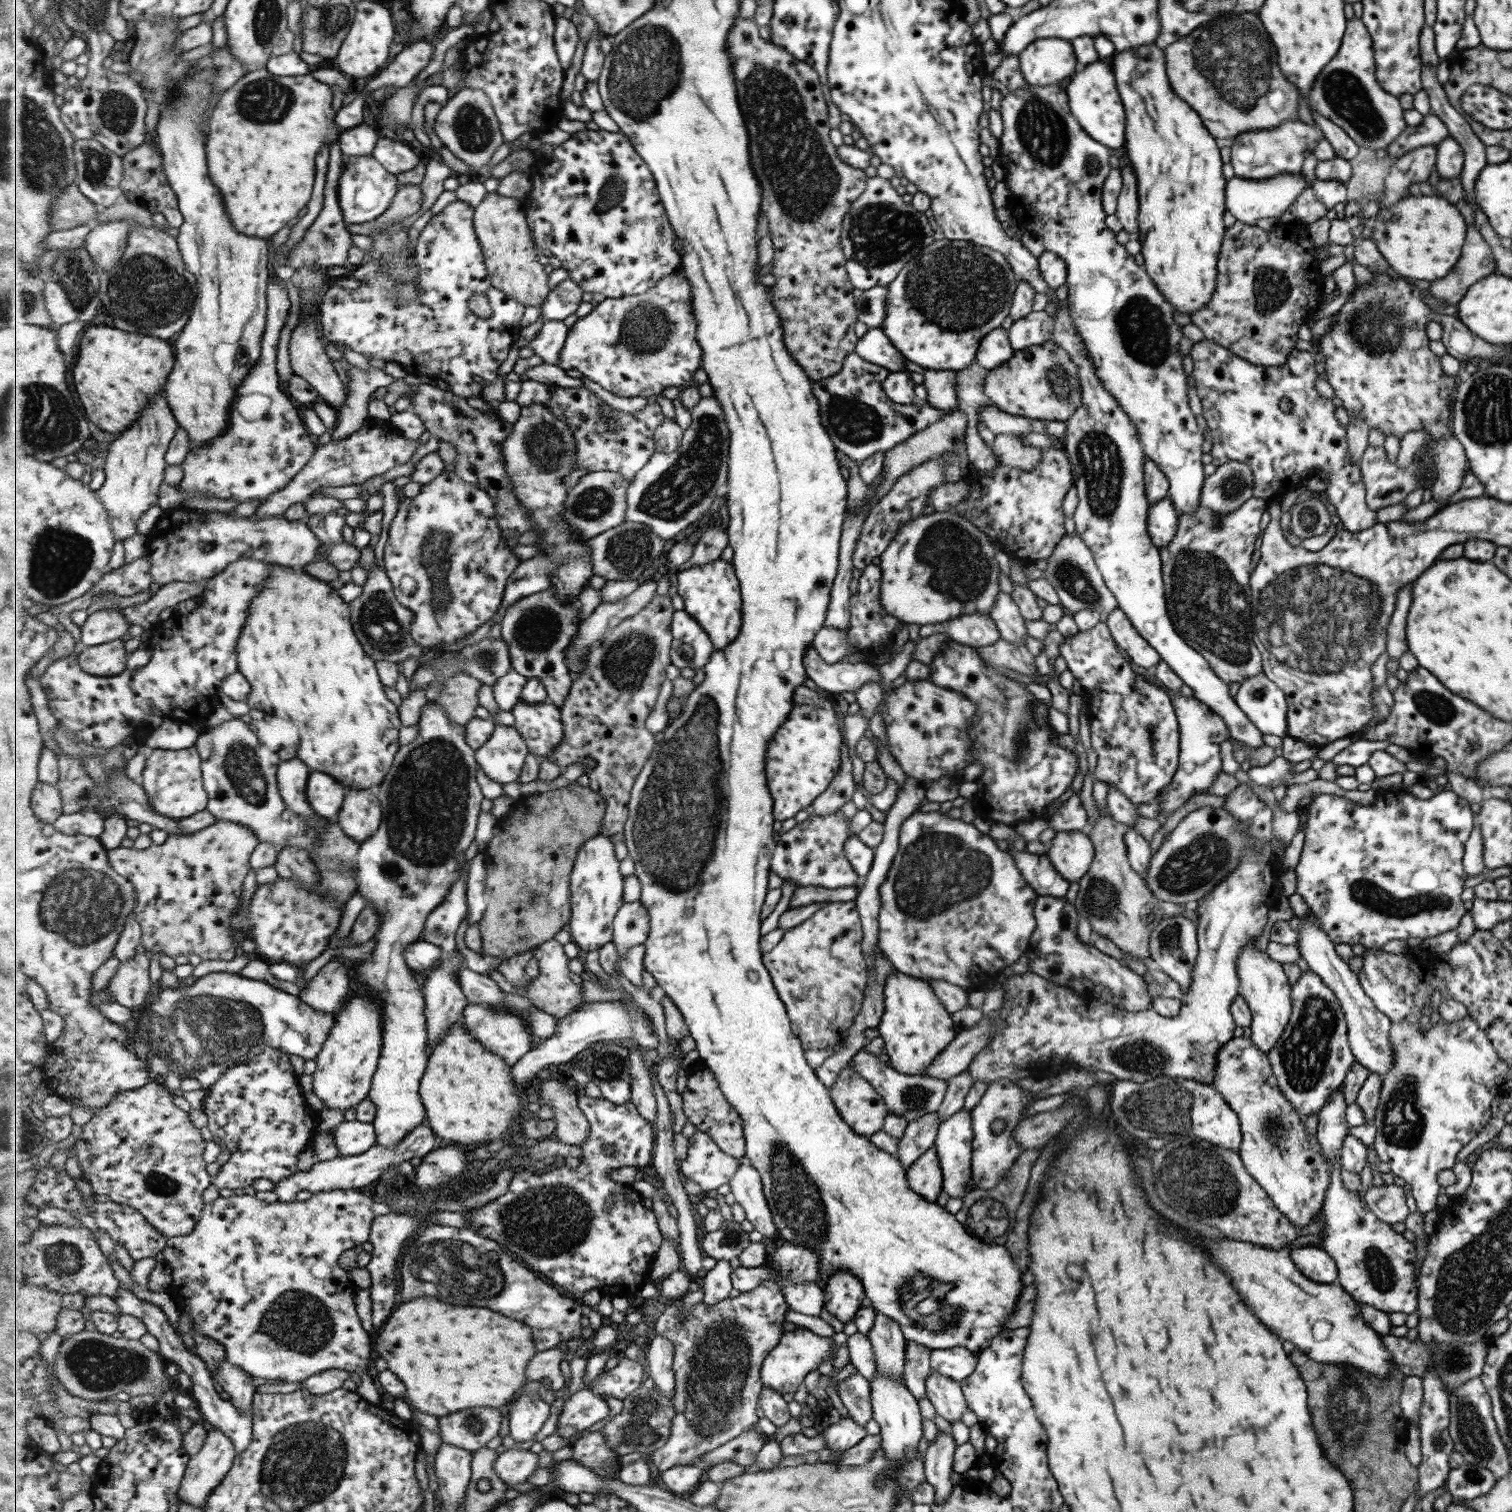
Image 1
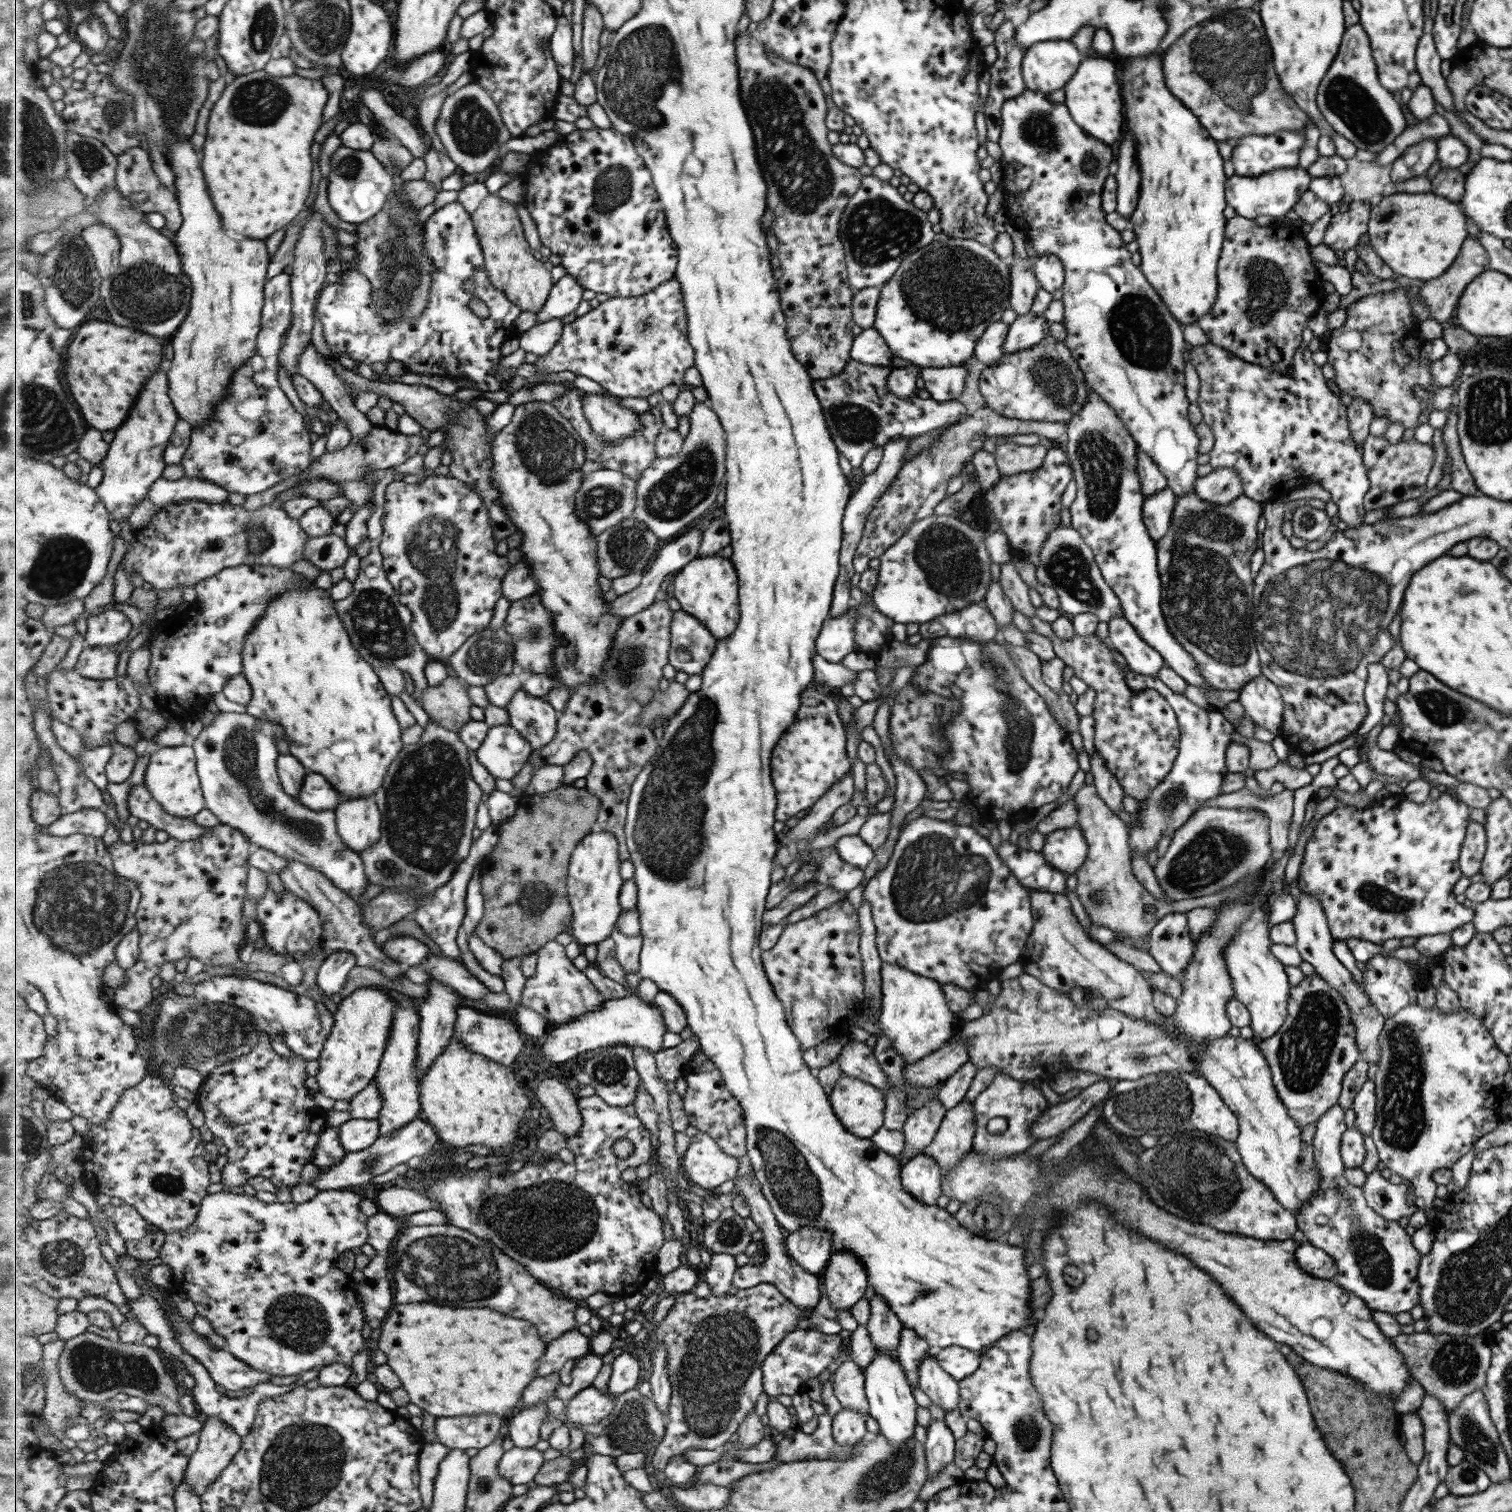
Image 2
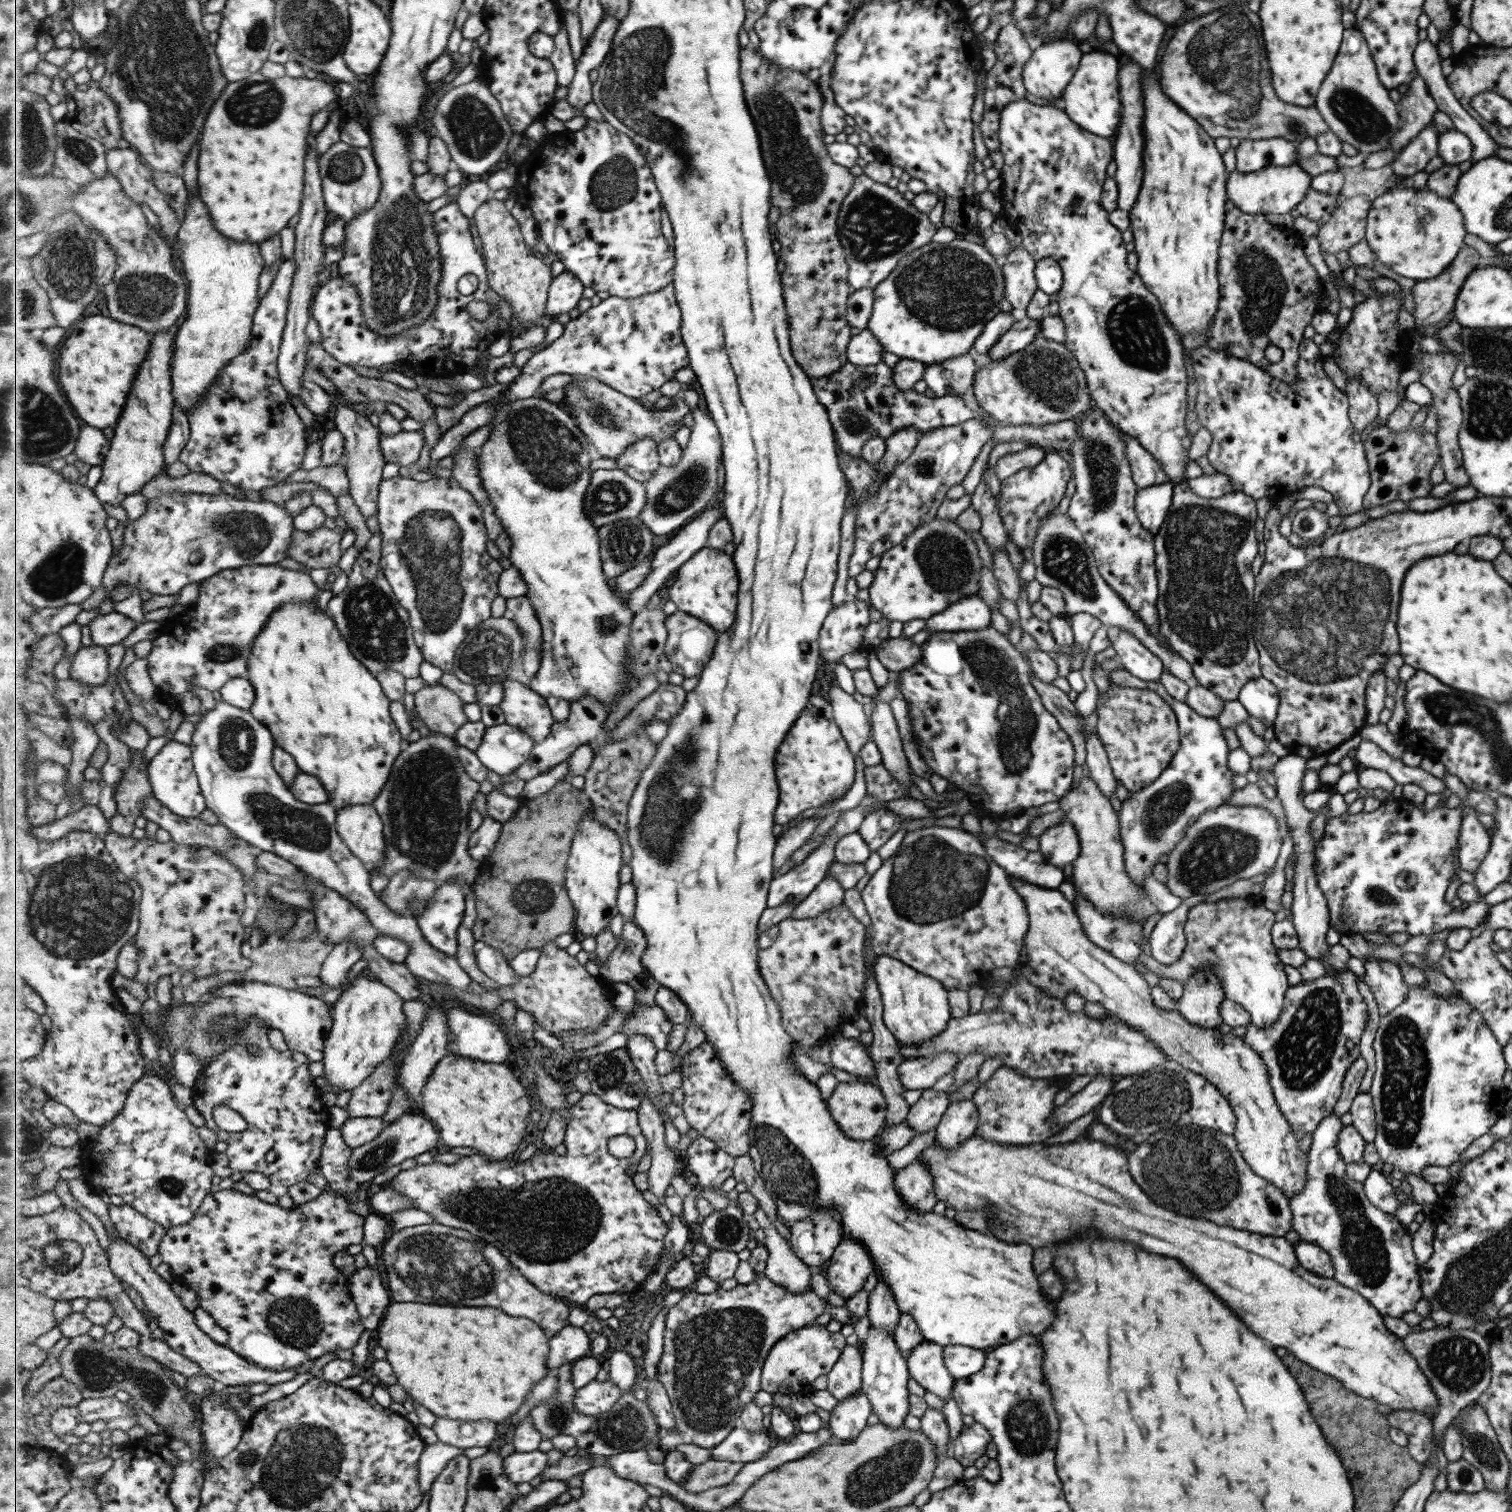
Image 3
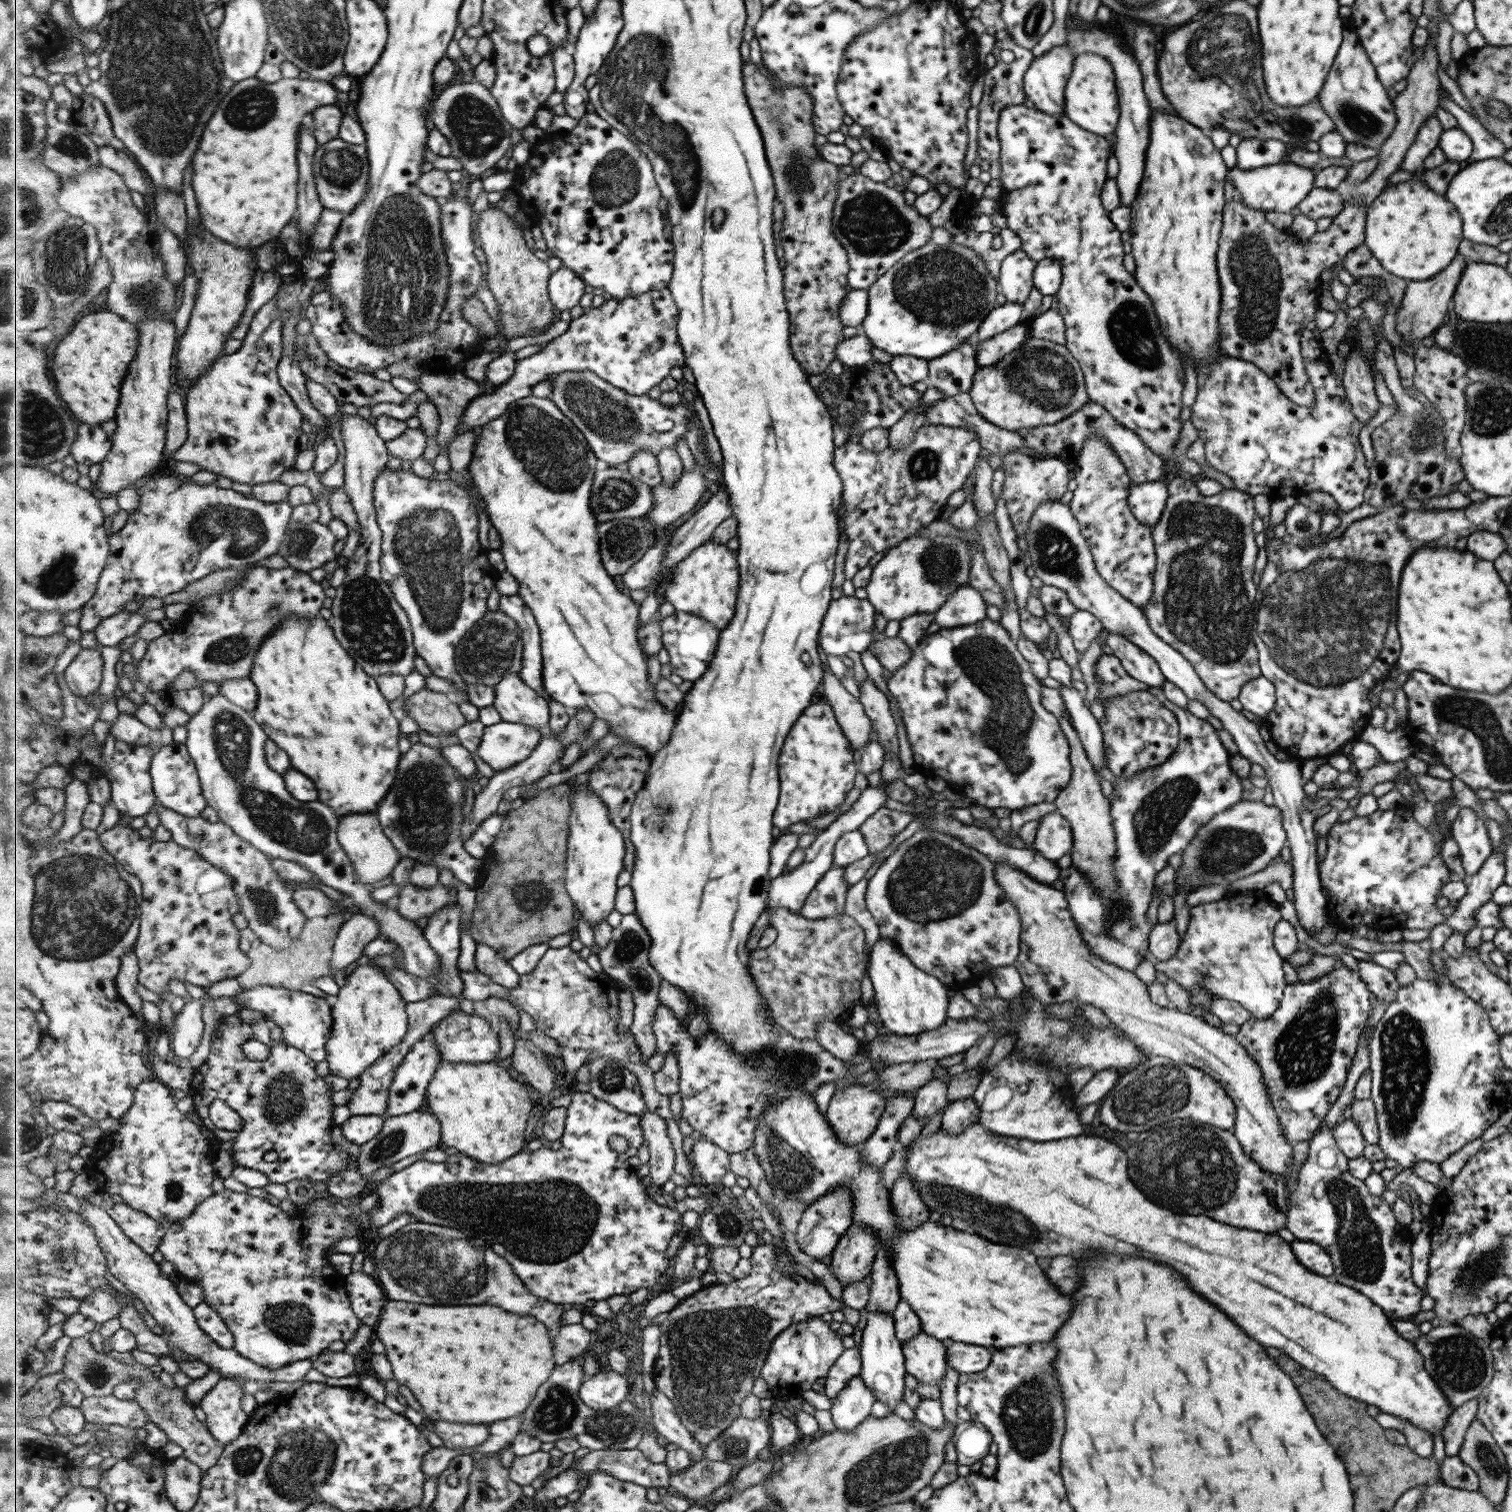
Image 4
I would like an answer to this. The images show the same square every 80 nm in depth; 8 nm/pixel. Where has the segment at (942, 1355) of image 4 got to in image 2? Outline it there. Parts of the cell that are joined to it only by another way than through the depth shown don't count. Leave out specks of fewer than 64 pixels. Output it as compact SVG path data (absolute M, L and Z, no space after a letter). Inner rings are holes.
M930 1349L917 1365L916 1382L918 1387L933 1402L948 1411L957 1409L958 1384L939 1365L935 1356L935 1349Z

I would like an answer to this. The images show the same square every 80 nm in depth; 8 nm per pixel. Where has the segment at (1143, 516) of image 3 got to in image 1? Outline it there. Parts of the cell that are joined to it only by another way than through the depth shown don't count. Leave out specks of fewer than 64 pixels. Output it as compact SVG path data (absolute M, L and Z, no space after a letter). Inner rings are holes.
M1168 497L1151 504L1147 509L1146 516L1146 529L1150 541L1157 548L1171 542L1176 531L1177 521L1178 514L1171 506L1171 500Z

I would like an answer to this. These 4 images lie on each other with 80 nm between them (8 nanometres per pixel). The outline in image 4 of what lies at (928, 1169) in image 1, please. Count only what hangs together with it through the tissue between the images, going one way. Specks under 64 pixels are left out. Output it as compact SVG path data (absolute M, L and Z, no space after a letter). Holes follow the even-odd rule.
M903 1172L899 1175L890 1190L891 1211L901 1229L915 1229L928 1220L929 1209L921 1201L912 1176Z

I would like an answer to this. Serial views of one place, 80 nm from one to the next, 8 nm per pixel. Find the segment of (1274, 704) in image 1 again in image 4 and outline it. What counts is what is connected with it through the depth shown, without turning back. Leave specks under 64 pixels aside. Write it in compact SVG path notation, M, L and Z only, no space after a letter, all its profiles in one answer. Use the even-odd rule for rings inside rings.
M1259 675L1241 686L1236 699L1245 711L1265 720L1275 704L1274 686Z

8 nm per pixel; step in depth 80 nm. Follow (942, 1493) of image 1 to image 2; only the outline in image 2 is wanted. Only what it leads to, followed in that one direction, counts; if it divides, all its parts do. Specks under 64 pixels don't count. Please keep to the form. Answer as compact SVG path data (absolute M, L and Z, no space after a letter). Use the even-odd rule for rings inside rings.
M930 1419L925 1428L924 1456L928 1476L936 1475L941 1468L954 1460L954 1438L944 1419Z

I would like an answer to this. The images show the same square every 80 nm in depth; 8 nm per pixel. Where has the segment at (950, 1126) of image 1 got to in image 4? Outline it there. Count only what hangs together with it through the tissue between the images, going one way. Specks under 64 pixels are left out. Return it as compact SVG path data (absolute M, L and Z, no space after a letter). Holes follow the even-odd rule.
M971 1097L951 1101L943 1109L939 1128L948 1135L961 1132L971 1123L978 1122L978 1110L979 1107Z

